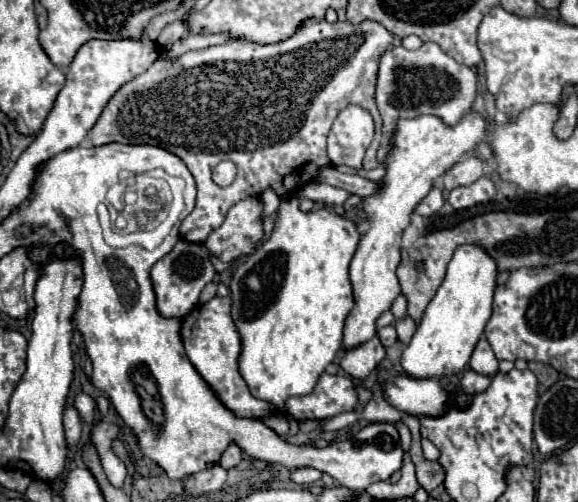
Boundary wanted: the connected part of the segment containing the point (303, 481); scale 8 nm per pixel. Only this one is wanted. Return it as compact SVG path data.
M301 467L301 469L295 469L295 471L293 471L291 479L293 479L295 483L299 483L299 485L311 485L311 483L319 481L321 475L323 475L323 473L317 471L317 469L313 469L313 467Z

